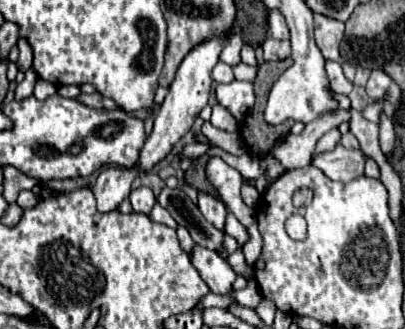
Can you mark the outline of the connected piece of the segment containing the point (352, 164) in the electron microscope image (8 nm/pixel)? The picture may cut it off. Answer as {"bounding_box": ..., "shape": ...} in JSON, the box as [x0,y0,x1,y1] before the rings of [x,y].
{"bounding_box":[311,145,365,181],"shape":[[[337,145],[335,151],[317,155],[311,165],[319,167],[333,181],[351,181],[363,175],[365,155],[361,149],[345,149]]]}

